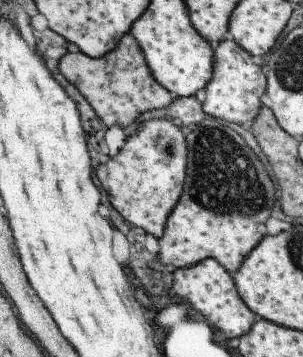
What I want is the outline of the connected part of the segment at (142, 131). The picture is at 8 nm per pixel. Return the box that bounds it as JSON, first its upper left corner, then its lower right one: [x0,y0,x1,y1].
[98,118,187,239]

